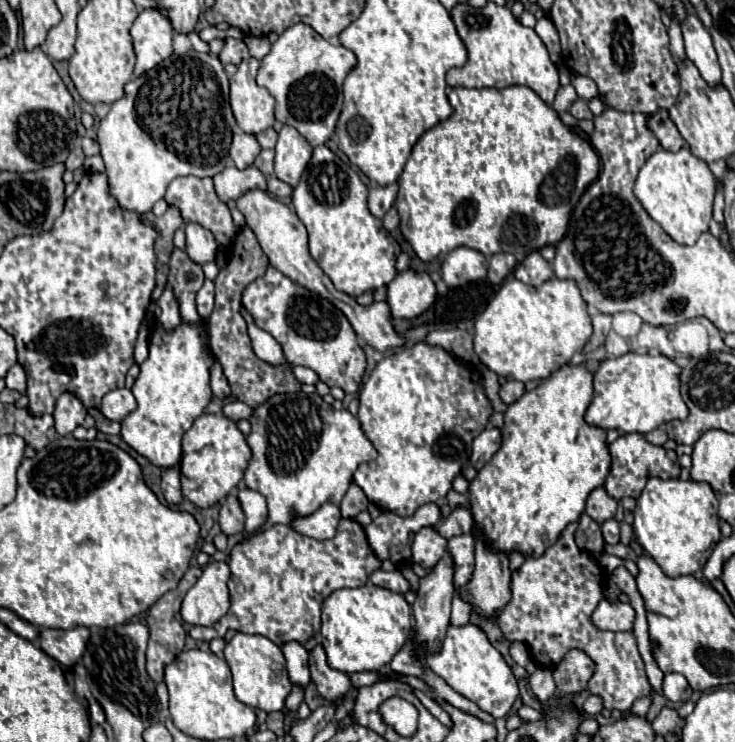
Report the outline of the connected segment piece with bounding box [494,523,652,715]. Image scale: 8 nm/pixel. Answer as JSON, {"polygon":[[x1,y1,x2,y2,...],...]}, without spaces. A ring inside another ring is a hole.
{"polygon":[[570,523,558,541,538,557,526,557,520,569,512,571,512,599,494,613,494,621,508,641,522,641,532,649,532,659,552,669,570,649,586,651,596,663,588,691,604,699,606,709,618,709,624,715,640,697,650,697,650,683,638,653,634,633,600,631,590,623,590,615,604,599,604,575,598,563,580,551,574,543,576,523]]}

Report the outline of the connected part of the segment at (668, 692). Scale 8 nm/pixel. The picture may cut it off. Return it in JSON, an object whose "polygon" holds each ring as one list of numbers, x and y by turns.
{"polygon":[[668,673,668,675,664,675,662,693,672,703,684,703,684,701,688,701,692,697,692,689,690,689,686,677,680,675,680,673]]}

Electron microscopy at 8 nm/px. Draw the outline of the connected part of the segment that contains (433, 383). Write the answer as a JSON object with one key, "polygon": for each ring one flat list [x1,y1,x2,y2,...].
{"polygon":[[416,343,408,349,396,351,376,365,370,379,364,383,364,389,360,391,358,419,362,423,362,431,376,447,378,457,370,463,362,463,354,471,354,483,362,487,366,497,380,509,388,509,402,517,408,517,420,505,446,497,446,493,452,489,452,479,460,475,462,465,472,453,474,433,462,429,462,423,466,419,478,421,480,433,482,429,486,429,490,415,492,405,484,395,480,375,458,359,452,359,452,355,448,355,442,347]]}

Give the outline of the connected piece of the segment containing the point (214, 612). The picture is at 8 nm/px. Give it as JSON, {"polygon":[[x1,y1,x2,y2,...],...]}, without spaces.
{"polygon":[[210,561,196,585,186,593,182,601,180,615,190,625,210,627,220,617,226,615,230,607,228,597,228,563,226,561]]}

